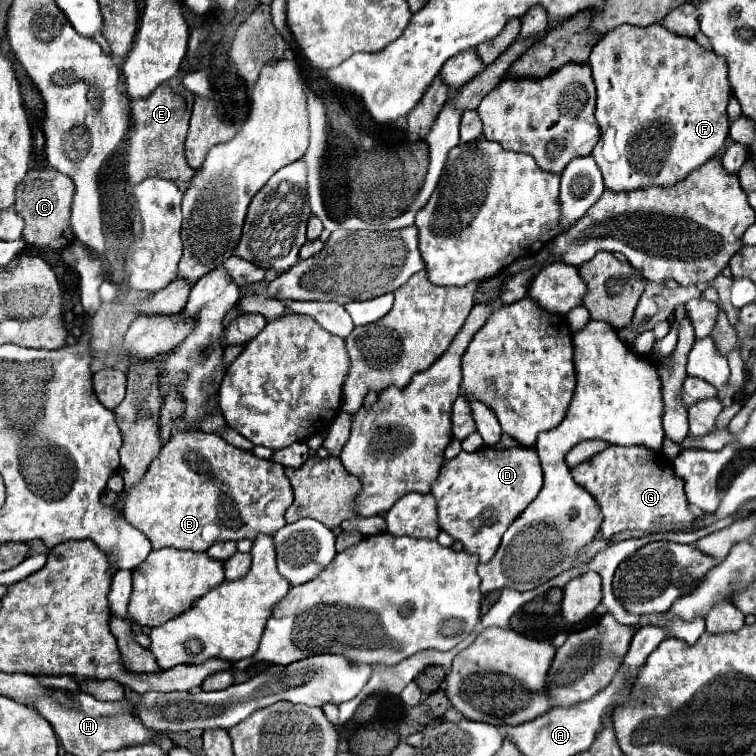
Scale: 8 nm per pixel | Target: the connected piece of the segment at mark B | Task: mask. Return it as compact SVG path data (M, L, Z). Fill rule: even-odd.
M177 431L171 435L169 443L163 445L161 453L151 461L147 473L139 479L135 487L131 487L127 493L106 490L101 501L107 506L121 503L125 519L149 537L153 549L175 547L189 551L207 551L212 545L211 539L253 541L259 533L275 535L285 525L285 511L293 503L293 489L289 479L285 477L283 465L259 459L251 451L237 449L215 433ZM211 527L219 529L219 533L213 534L214 538L211 538Z

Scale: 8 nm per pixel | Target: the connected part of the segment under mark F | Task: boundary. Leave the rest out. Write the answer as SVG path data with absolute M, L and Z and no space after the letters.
M659 23L649 27L621 25L595 43L589 65L597 85L595 117L601 127L601 139L591 155L609 191L635 191L651 185L669 187L723 149L729 135L727 103L731 99L727 61L697 45L695 39L673 35Z

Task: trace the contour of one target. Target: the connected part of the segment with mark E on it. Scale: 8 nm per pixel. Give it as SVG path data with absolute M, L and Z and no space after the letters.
M173 77L161 83L149 97L133 99L131 101L131 121L133 131L129 137L129 151L127 151L127 177L131 185L141 183L149 177L161 177L169 181L191 181L193 169L187 165L183 155L185 149L185 135L189 127L189 117L193 109L195 95L185 89L181 77Z

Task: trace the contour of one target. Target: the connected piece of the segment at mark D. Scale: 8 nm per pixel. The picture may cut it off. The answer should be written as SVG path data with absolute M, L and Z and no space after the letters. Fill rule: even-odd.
M481 447L475 453L461 451L455 459L447 461L441 467L441 473L437 481L431 487L433 497L437 499L437 515L439 515L439 527L449 533L455 541L461 541L465 545L467 553L479 555L481 563L491 561L495 555L501 537L505 529L525 511L525 507L537 497L537 493L543 487L543 471L537 459L535 449L529 447L511 447L495 451L493 447Z

